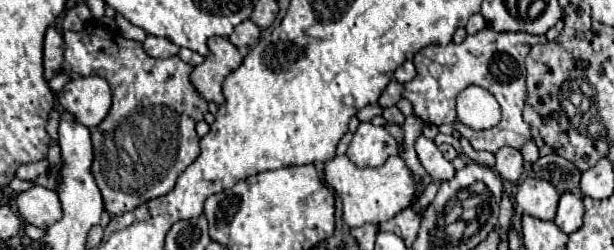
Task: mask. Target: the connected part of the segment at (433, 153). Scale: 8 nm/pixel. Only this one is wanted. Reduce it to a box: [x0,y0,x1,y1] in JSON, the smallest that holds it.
[415,135,455,181]

